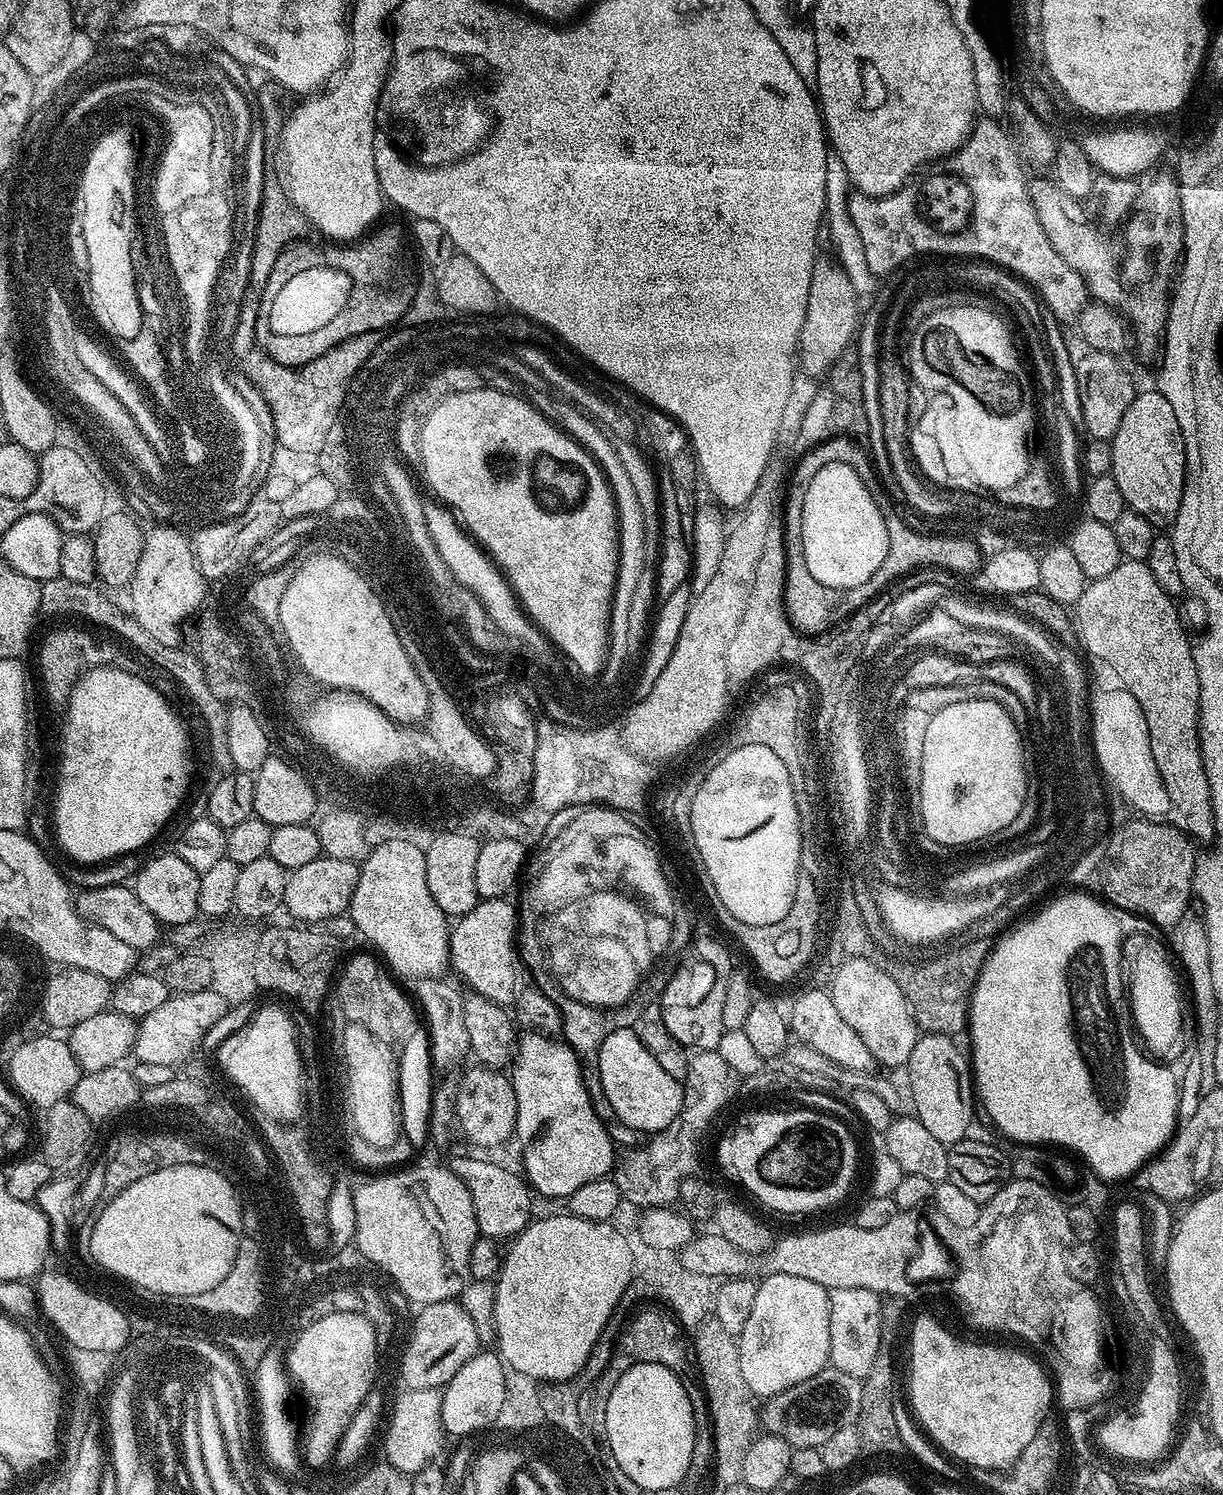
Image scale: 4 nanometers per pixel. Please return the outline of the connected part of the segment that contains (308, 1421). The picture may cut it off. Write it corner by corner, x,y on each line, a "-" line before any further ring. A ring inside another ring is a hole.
363,1311
340,1312
320,1318
304,1330
302,1339
292,1353
292,1360
286,1369
289,1377
300,1387
304,1400
308,1403
308,1417
302,1422
302,1460
312,1468
322,1468
333,1463
333,1456
352,1415
362,1406
369,1391
374,1388
372,1379
376,1376
375,1328
364,1316

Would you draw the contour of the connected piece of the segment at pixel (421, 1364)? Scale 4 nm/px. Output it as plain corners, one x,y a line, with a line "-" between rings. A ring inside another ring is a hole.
455,1299
423,1305
419,1309
404,1357
400,1360
400,1376
408,1388
439,1388
445,1384
481,1351
482,1343
475,1329
474,1319

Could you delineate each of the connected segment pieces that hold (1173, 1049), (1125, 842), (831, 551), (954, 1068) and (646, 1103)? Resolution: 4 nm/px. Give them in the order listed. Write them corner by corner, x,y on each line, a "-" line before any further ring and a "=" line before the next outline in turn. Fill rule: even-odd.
1132,932
1129,936
1127,933
1123,937
1122,968
1126,973
1126,1000
1130,1005
1130,1020
1143,1047
1149,1053
1152,1051
1152,1056
1160,1062
1172,1062
1168,1060
1174,1059
1184,1048
1186,1000
1184,996
1184,1000
1180,997
1180,984
1176,981
1171,959
1173,957
1165,941
1160,941
1148,932
=
1144,818
1141,824
1128,820
1112,837
1107,837
1109,856
1104,860
1104,868
1100,868
1100,884
1104,884
1100,898
1119,911
1146,916
1158,927
1170,930
1189,911
1198,852
1179,828
1171,822
1159,824
1156,820
-
1139,830
1140,852
1137,852
=
824,462
820,472
812,476
812,488
804,492
804,536
808,539
808,560
806,567
822,586
846,589
865,586
872,575
880,572
882,562
888,556
889,521
880,513
876,500
864,489
864,480
848,462
=
924,1034
919,1037
910,1054
906,1065
908,1072
908,1088
912,1091
912,1104
914,1115
917,1120
938,1138
945,1146
951,1146
969,1135
968,1127
972,1124
972,1100
974,1104
974,1073
970,1067
967,1055
959,1052
957,1041
950,1036
937,1036
935,1034
=
613,1027
600,1047
600,1077
602,1090
606,1090
606,1098
610,1098
610,1106
614,1106
614,1114
626,1126
645,1134
660,1132
670,1126
679,1117
683,1104
684,1085
676,1080
662,1066
658,1066
658,1058
642,1046
631,1027

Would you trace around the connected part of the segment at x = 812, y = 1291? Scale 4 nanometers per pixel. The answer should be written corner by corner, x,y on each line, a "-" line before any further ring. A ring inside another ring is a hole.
773,1272
759,1281
756,1297
739,1325
738,1345
741,1370
753,1397
779,1397
781,1392
798,1386
829,1363
830,1310
829,1289
807,1278

